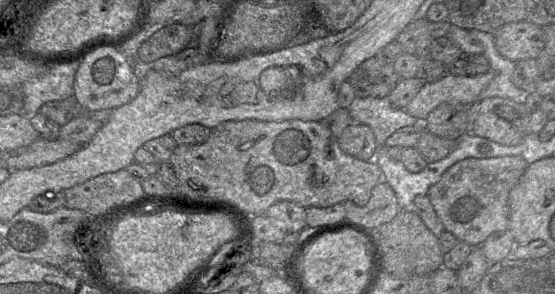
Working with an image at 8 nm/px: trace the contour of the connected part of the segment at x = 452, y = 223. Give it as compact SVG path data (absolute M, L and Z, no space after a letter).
M503 156L496 158L466 158L451 166L427 192L444 230L452 233L458 241L464 241L472 247L480 245L493 233L509 228L508 197L518 183L529 164L521 156Z

